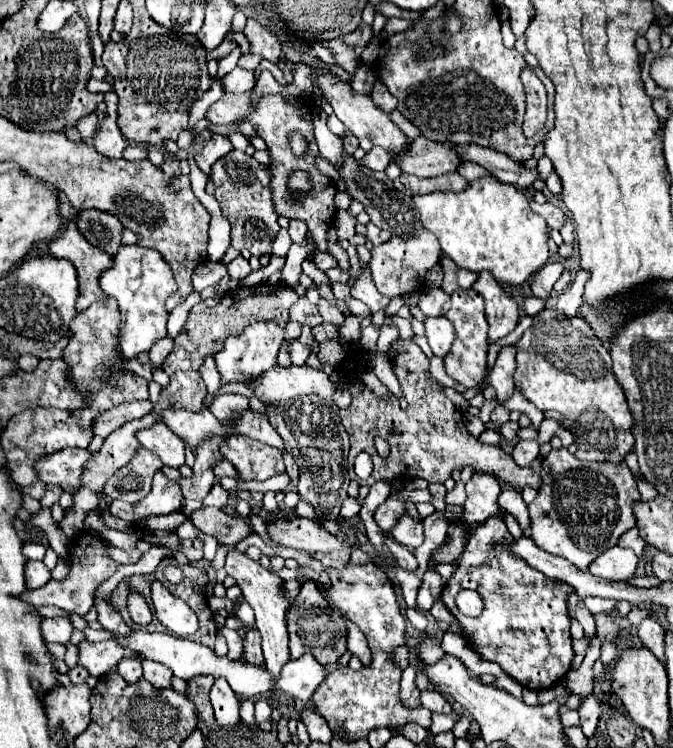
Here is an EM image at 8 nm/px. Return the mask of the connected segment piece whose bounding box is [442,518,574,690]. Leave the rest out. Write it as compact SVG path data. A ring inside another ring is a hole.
M488 520L488 524L482 524L476 528L476 532L468 532L468 540L464 544L464 550L456 562L456 570L450 576L450 580L444 584L442 590L442 604L456 616L464 636L470 640L472 650L488 662L496 662L502 666L502 670L512 676L516 682L530 690L546 690L558 684L562 680L574 660L572 650L572 638L570 638L570 616L566 608L568 596L574 592L568 584L554 582L552 578L546 578L542 572L536 572L534 568L528 568L524 560L518 556L512 556L508 548L492 548L492 544L512 544L512 534L508 532L506 524L502 520ZM460 590L478 590L484 598L484 610L478 618L470 618L460 614L460 610L454 604L454 598Z

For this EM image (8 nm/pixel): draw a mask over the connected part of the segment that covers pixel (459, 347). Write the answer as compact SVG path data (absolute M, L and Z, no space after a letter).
M474 290L454 292L452 298L444 304L442 316L446 316L456 330L456 338L452 342L452 348L450 348L448 356L444 356L444 370L460 386L474 388L484 378L486 356L488 356L488 322L484 316L484 298Z

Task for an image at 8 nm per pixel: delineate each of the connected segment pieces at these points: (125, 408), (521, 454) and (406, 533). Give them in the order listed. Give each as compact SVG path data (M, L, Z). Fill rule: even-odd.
M128 402L128 404L120 404L116 408L110 408L108 412L100 412L100 416L96 416L96 424L92 424L92 432L94 436L106 438L110 432L118 430L120 426L124 426L130 420L136 418L144 418L146 414L150 414L154 408L154 402Z
M518 440L512 448L512 458L518 466L528 466L534 458L538 458L538 442L536 440Z
M404 514L396 522L396 528L392 528L392 536L396 538L396 542L404 544L406 548L418 548L424 542L422 522L414 520L410 514Z

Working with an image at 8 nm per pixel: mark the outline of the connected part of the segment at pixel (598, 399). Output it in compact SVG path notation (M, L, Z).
M556 312L552 318L542 318L540 314L536 314L532 326L518 340L516 350L518 352L516 352L514 386L538 410L542 410L542 412L556 410L568 420L570 432L574 434L576 442L580 444L576 456L580 460L598 460L598 462L620 464L634 444L634 436L632 436L634 418L628 410L622 388L610 370L612 368L610 354L608 354L606 346L602 344L602 340L592 332L588 322L584 322L584 318L580 318L580 316L568 318L568 316L562 316Z

